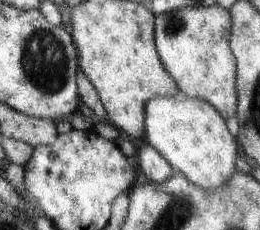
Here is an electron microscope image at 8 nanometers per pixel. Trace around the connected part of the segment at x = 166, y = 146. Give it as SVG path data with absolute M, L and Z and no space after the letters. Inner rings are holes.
M179 92L174 97L153 97L147 101L145 108L145 140L150 143L176 172L182 173L192 184L216 191L222 189L236 172L236 159L238 158L238 142L230 134L220 113L204 99L186 97Z

